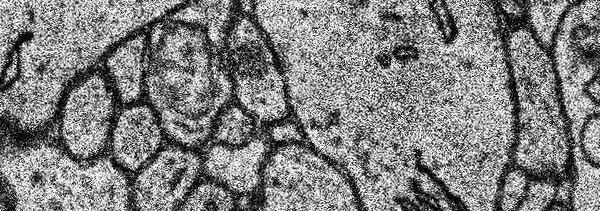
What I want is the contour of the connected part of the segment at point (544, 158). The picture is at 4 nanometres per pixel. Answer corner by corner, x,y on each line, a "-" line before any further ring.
515,24
505,34
505,56
509,56
509,80
513,84
513,104
517,108
517,136
513,140
513,165
532,176
566,175
571,169
571,141
561,108
561,88
557,88
557,68
553,68
551,48
540,44
525,24

